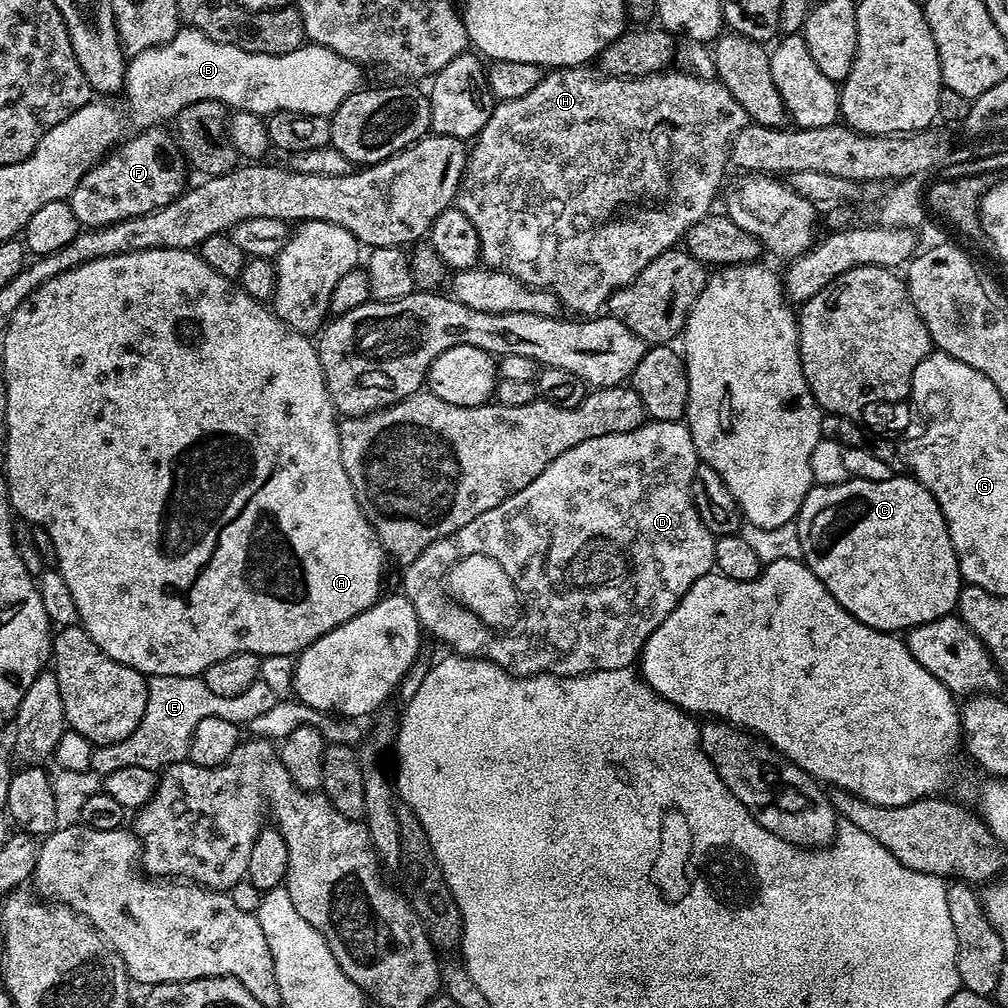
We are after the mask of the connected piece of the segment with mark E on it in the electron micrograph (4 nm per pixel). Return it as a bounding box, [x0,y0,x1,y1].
[90,676,278,778]

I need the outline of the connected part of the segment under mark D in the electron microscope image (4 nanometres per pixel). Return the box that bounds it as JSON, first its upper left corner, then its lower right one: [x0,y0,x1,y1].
[403,420,716,676]

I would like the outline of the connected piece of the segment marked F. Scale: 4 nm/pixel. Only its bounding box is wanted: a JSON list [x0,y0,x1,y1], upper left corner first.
[70,126,186,230]

